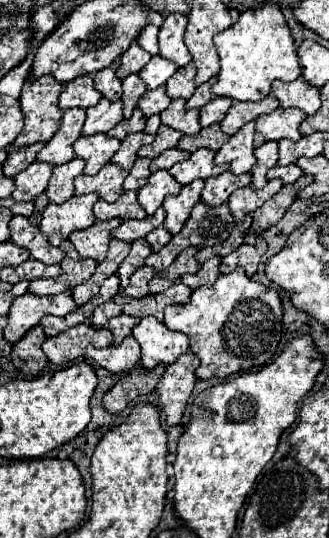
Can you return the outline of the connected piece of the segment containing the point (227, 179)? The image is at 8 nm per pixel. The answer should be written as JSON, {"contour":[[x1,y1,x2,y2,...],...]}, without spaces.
{"contour":[[224,171,218,177,210,177,206,179,206,185,202,189,202,201,208,205,220,205,226,203,230,193,236,191,238,187,246,187,250,185,252,175,244,173,244,175,234,175,232,171]]}

